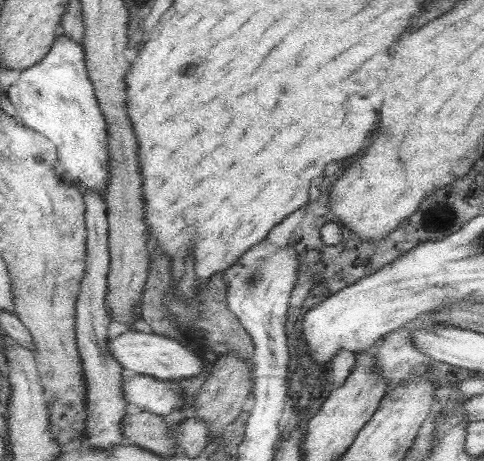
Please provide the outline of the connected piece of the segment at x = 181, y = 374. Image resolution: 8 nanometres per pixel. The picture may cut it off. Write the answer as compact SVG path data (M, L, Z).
M141 327L109 338L107 351L117 361L125 374L145 375L158 381L177 382L181 378L190 378L204 371L200 358L188 346L177 343L175 339L148 332Z

